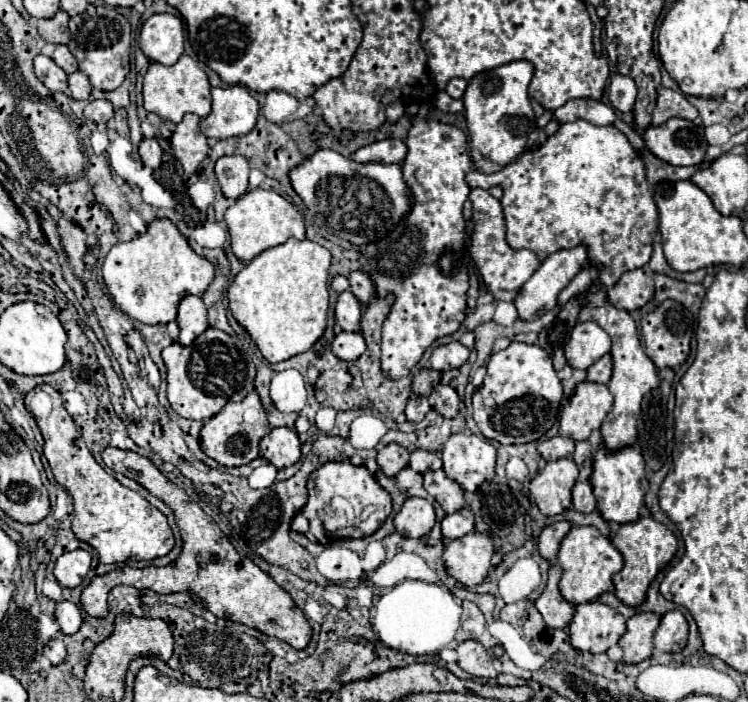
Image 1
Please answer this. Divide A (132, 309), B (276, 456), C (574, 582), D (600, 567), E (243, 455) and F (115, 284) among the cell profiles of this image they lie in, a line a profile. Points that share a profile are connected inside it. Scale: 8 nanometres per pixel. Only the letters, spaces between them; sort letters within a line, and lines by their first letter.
A F
B
C D
E

